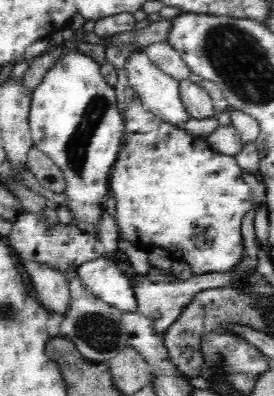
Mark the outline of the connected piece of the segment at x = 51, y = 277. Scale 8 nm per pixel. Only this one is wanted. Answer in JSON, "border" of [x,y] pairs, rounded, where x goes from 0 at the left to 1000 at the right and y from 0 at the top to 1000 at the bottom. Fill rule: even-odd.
{"border":[[[80,659],[135,737],[131,758],[182,790],[241,793],[255,773],[252,710],[234,692],[146,664]]]}

